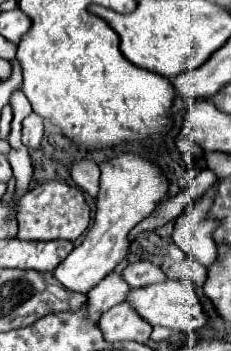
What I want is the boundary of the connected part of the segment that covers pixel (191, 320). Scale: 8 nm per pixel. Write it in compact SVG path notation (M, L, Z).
M163 281L163 283L155 283L155 285L147 285L147 287L139 287L139 289L131 289L127 299L125 299L133 311L145 319L149 325L161 325L167 329L175 329L175 331L185 331L185 333L193 333L197 329L201 329L207 323L207 317L201 309L201 303L197 299L197 293L193 289L193 283L183 283L183 281Z

